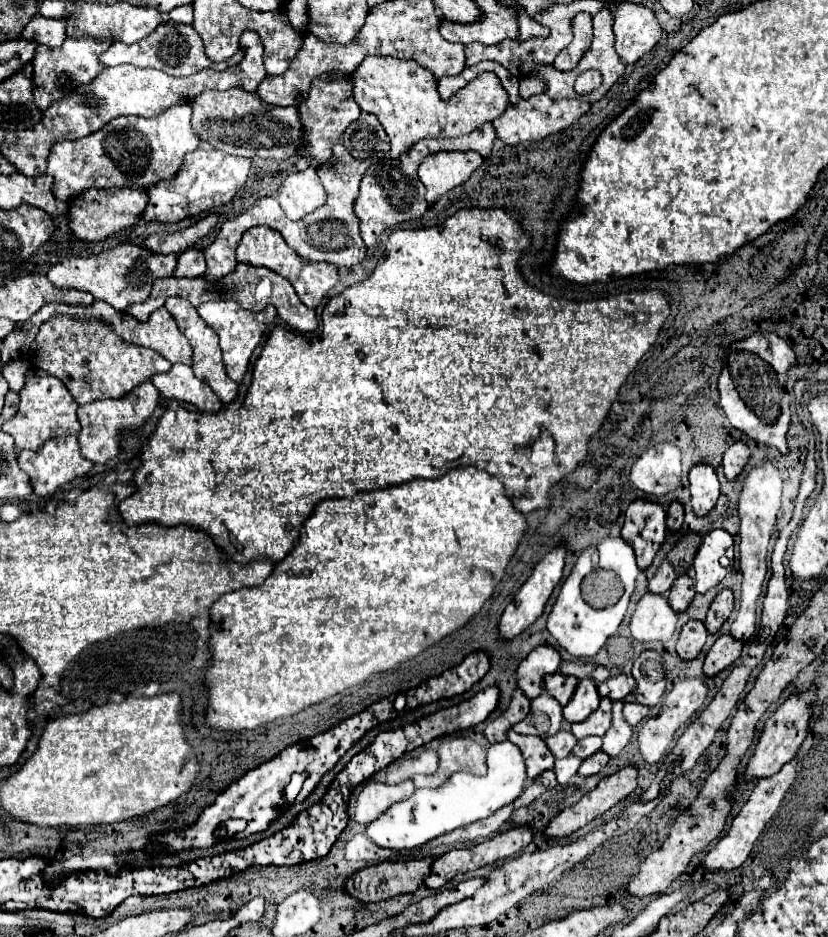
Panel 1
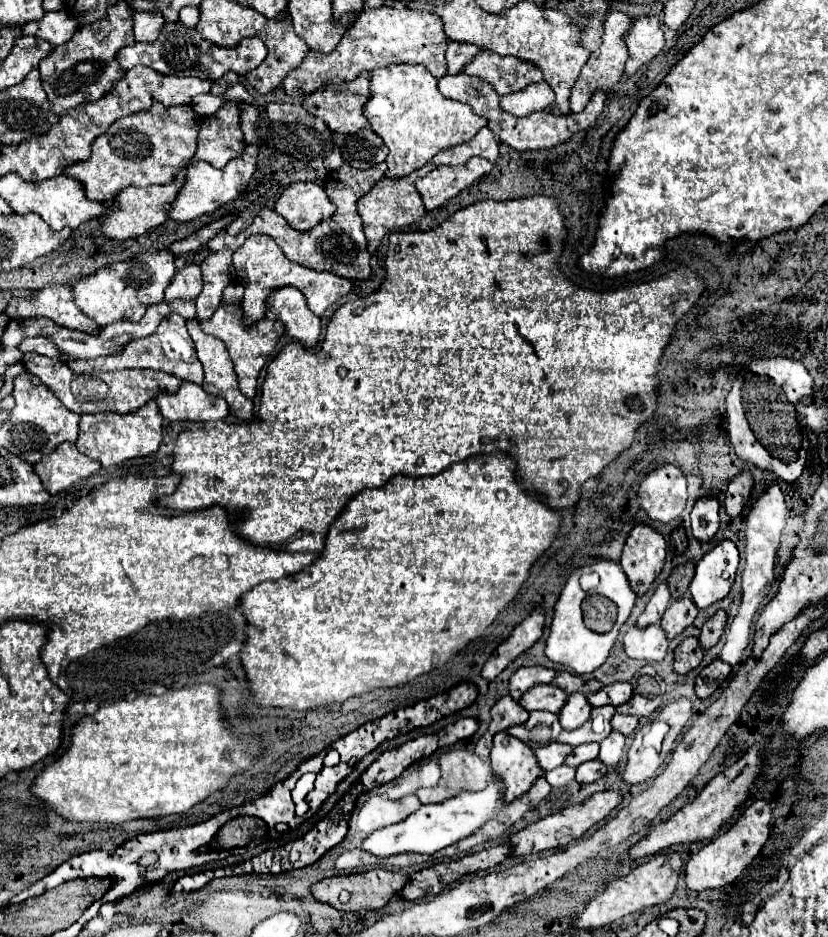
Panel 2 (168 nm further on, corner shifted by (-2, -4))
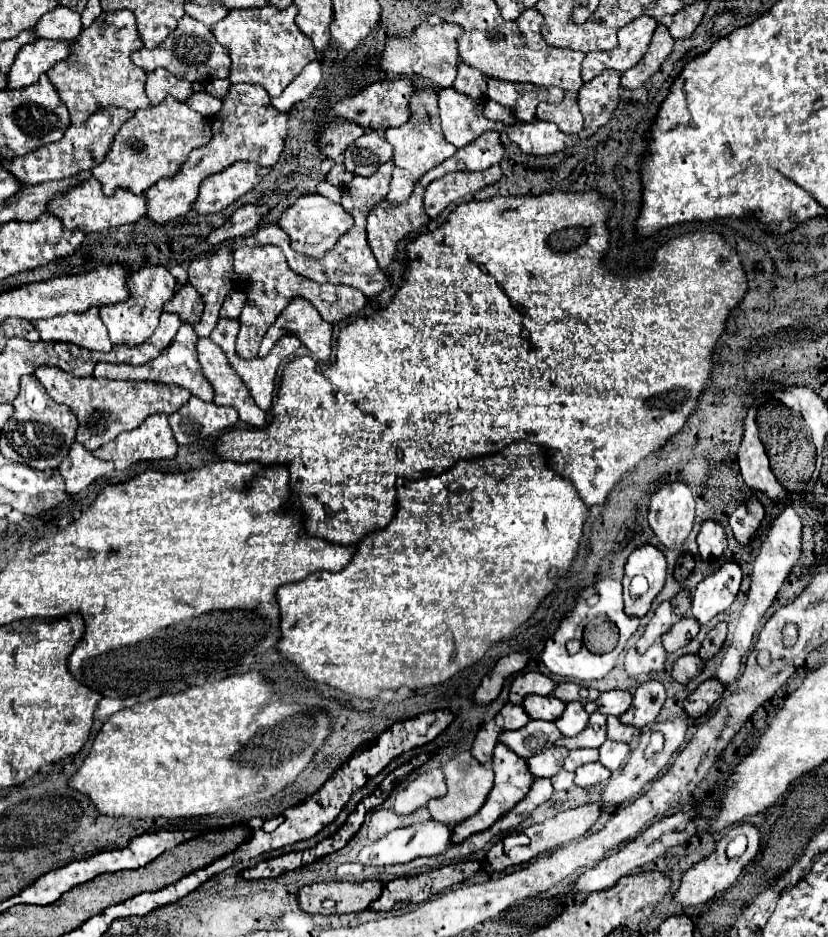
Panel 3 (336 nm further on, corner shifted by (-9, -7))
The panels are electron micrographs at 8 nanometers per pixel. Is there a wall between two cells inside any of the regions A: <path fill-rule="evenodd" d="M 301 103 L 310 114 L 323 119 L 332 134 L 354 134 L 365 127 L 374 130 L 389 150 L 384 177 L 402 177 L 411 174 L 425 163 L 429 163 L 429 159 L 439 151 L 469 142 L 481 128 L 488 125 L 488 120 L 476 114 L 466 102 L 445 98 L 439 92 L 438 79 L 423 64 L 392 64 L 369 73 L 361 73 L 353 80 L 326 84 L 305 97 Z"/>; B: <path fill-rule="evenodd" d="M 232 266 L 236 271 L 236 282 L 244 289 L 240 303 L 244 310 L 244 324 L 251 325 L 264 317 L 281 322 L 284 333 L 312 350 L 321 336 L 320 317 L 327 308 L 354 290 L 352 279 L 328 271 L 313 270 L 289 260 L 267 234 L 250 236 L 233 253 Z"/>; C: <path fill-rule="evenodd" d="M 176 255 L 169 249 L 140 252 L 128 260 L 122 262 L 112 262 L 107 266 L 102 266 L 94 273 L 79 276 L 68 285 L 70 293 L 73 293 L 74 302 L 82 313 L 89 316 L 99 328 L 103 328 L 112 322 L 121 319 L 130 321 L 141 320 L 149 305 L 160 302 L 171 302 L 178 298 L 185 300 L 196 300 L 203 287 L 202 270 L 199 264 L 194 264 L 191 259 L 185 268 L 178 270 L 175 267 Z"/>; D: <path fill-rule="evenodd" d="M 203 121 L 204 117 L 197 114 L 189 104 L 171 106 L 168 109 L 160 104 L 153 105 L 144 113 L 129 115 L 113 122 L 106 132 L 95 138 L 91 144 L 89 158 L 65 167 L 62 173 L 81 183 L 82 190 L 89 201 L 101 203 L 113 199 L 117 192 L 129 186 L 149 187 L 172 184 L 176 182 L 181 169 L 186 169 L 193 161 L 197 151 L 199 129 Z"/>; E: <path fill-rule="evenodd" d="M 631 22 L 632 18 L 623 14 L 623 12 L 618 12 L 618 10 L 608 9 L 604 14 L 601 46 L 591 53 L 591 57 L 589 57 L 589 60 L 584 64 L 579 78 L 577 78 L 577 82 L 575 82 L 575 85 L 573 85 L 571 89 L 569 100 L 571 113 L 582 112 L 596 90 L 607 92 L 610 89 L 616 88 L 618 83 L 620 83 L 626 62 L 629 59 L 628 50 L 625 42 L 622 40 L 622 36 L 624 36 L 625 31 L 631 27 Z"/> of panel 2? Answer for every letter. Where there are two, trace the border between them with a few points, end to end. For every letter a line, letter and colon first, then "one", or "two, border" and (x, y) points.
A: two, border (369, 73), (369, 97), (363, 107), (363, 114), (368, 126)
B: two, border (265, 316), (266, 296), (276, 287), (292, 285), (302, 293), (305, 304), (319, 317)
C: two, border (177, 269), (163, 292), (164, 301)
D: one
E: one

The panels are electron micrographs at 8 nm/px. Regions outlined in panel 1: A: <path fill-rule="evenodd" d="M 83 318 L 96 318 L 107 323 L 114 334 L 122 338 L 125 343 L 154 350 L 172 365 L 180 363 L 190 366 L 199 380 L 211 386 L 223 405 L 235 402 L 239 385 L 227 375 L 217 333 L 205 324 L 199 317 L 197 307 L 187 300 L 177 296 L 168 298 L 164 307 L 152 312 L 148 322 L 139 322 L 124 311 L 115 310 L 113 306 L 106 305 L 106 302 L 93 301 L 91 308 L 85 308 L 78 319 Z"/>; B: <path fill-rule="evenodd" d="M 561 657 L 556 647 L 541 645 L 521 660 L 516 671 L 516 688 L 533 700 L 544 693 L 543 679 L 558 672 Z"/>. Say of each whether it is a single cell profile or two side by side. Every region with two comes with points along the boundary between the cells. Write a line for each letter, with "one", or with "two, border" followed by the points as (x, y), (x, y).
A: two, border (164, 306), (176, 322), (178, 330), (191, 346), (191, 366)
B: one

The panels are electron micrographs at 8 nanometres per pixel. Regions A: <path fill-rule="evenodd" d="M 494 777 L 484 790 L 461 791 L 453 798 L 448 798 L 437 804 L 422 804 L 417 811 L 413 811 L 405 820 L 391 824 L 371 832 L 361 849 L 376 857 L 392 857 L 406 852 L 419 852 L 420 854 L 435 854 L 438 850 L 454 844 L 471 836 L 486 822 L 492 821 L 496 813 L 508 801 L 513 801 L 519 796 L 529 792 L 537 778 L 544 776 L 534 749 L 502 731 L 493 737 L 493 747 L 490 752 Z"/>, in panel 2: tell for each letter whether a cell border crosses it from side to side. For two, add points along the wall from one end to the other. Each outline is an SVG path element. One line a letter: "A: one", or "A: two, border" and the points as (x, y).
A: two, border (494, 777), (503, 784), (506, 802)

